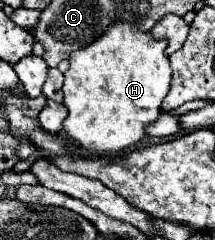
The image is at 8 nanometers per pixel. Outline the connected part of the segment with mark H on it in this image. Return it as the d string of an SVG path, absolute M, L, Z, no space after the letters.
M116 20L114 24L110 24L110 28L106 28L108 32L104 32L100 38L96 38L92 44L72 52L72 58L70 58L70 68L68 72L64 74L64 106L68 108L68 118L64 120L64 134L76 144L76 146L82 146L86 152L92 152L92 154L116 154L116 152L122 152L122 150L128 150L130 146L136 146L142 138L144 138L144 128L156 120L160 116L160 104L164 100L164 96L168 94L170 90L170 80L172 80L172 68L170 68L170 62L168 62L168 56L166 56L166 46L168 42L166 40L156 40L150 32L140 32L134 24L130 22L124 22L124 20Z

